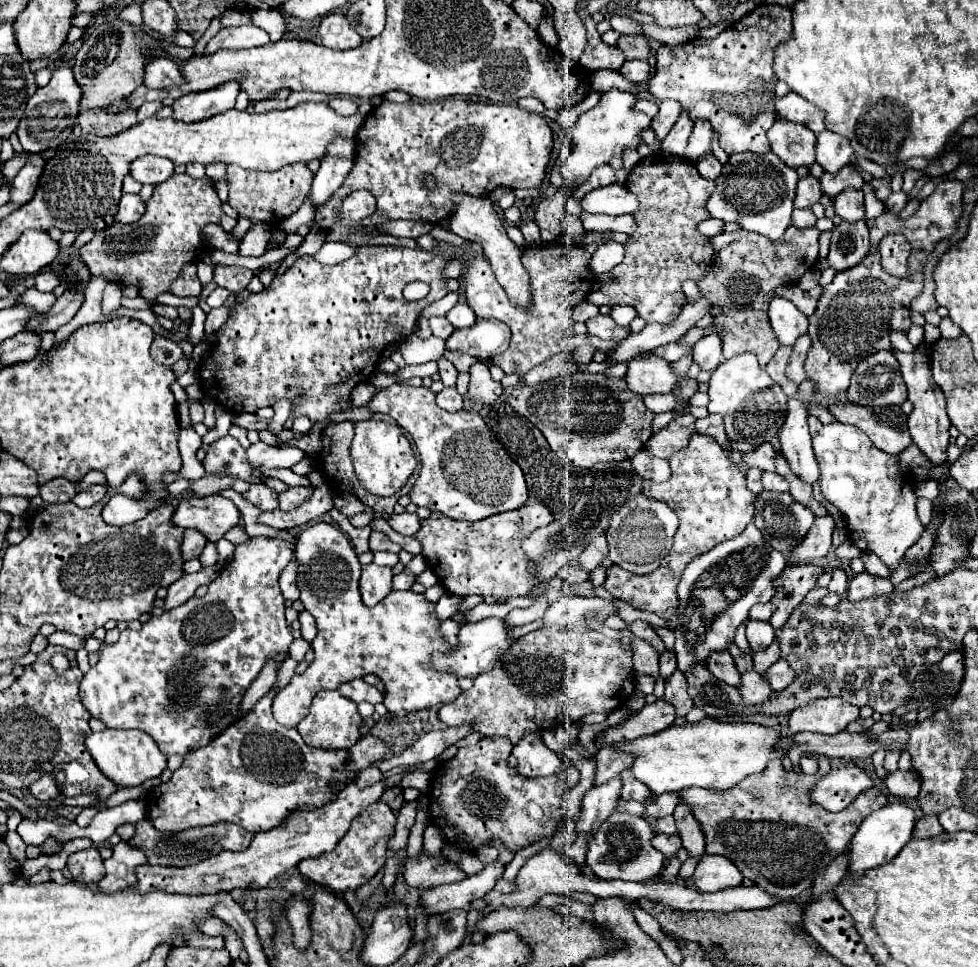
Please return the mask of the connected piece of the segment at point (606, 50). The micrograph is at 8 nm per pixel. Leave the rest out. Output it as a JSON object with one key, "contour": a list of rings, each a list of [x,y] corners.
{"contour":[[[587,16],[583,20],[585,28],[587,28],[587,48],[581,56],[581,66],[585,66],[587,70],[595,72],[595,70],[617,70],[617,66],[621,66],[625,62],[625,56],[621,54],[621,50],[617,50],[617,46],[607,46],[603,44],[599,32],[595,30],[595,22],[591,16]]]}

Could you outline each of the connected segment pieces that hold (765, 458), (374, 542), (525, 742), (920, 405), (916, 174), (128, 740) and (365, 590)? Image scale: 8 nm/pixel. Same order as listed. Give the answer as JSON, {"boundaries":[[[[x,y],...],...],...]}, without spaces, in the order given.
{"boundaries":[[[[763,444],[763,446],[759,446],[759,448],[753,450],[753,452],[745,452],[745,454],[743,454],[743,460],[745,460],[745,464],[747,464],[749,468],[761,468],[761,470],[775,472],[773,454],[775,454],[775,450],[773,450],[769,444]]],[[[371,532],[371,538],[369,538],[369,544],[371,544],[371,552],[399,552],[401,546],[399,544],[393,544],[385,534],[381,532]]],[[[527,732],[517,748],[513,746],[513,756],[517,758],[517,772],[523,776],[551,776],[563,768],[557,754],[543,744],[541,732]]],[[[917,346],[913,352],[893,352],[891,354],[897,358],[901,366],[903,380],[909,390],[909,400],[913,404],[913,412],[909,414],[909,434],[913,444],[927,456],[927,460],[933,466],[943,466],[947,462],[947,444],[949,444],[949,418],[945,412],[945,398],[939,386],[935,384],[929,368],[929,354],[925,346]]],[[[908,169],[903,173],[903,186],[902,191],[905,193],[909,193],[913,186],[915,185],[915,182],[921,178],[922,176],[925,176],[925,171],[922,170],[914,170],[914,169]]],[[[103,730],[103,732],[93,732],[85,740],[93,760],[97,762],[99,770],[113,780],[119,788],[123,786],[141,786],[145,780],[159,776],[167,768],[167,756],[159,750],[157,742],[149,738],[149,734],[141,730]]],[[[367,564],[363,566],[361,580],[359,580],[359,590],[365,606],[375,606],[379,604],[385,596],[393,592],[393,572],[391,568],[383,568],[377,564]]]]}

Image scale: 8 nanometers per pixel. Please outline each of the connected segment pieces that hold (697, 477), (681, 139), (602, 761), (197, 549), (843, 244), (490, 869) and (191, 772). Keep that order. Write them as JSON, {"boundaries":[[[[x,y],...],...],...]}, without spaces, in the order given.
{"boundaries":[[[[693,434],[689,446],[679,450],[669,458],[671,478],[663,484],[653,484],[645,480],[643,494],[665,502],[679,518],[679,530],[675,534],[675,544],[671,554],[661,562],[661,566],[647,576],[635,576],[619,566],[607,568],[607,580],[603,588],[619,600],[625,600],[633,608],[655,612],[663,620],[671,620],[679,610],[677,584],[685,566],[711,550],[713,546],[739,536],[745,526],[753,520],[755,494],[745,486],[745,476],[733,468],[729,452],[725,452],[715,438]]],[[[685,114],[675,122],[675,126],[671,128],[671,132],[667,134],[667,138],[661,142],[661,148],[669,154],[681,154],[685,152],[687,146],[687,138],[691,134],[693,122],[689,122],[689,118],[685,118]]],[[[605,746],[603,750],[599,750],[595,760],[597,760],[597,774],[595,774],[593,786],[605,784],[611,778],[617,778],[621,774],[621,770],[625,770],[629,766],[629,762],[633,762],[633,758],[629,758],[629,754],[617,754],[617,750],[613,746]]],[[[185,530],[183,534],[183,542],[181,542],[181,556],[183,560],[191,560],[191,558],[199,558],[203,548],[205,548],[207,540],[203,534],[199,534],[197,530]]],[[[865,220],[855,222],[849,226],[847,222],[841,222],[833,230],[831,238],[831,252],[827,256],[829,266],[835,270],[849,270],[857,264],[861,264],[869,256],[869,230]]],[[[493,862],[487,864],[481,874],[467,876],[461,882],[443,884],[437,888],[423,890],[421,894],[421,906],[427,916],[443,914],[449,910],[471,910],[471,902],[483,898],[487,892],[493,890],[495,882],[503,874],[503,864]]],[[[271,690],[265,698],[257,702],[257,706],[253,708],[253,712],[249,712],[249,716],[229,726],[229,730],[219,734],[219,738],[213,738],[209,746],[189,752],[185,756],[183,766],[173,772],[171,780],[153,788],[147,794],[145,804],[147,804],[149,820],[157,830],[173,832],[173,830],[185,830],[185,828],[207,826],[217,822],[233,822],[251,832],[269,830],[275,828],[289,812],[297,810],[299,806],[313,804],[319,808],[325,806],[327,802],[333,802],[339,790],[357,778],[357,772],[345,770],[345,764],[349,760],[349,750],[325,752],[317,748],[309,748],[295,728],[281,726],[271,714],[273,696],[275,692]]]]}

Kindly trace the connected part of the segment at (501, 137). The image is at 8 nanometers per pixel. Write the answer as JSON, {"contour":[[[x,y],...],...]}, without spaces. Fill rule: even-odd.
{"contour":[[[445,98],[439,102],[411,100],[405,104],[395,104],[383,100],[373,112],[367,114],[363,126],[357,132],[357,152],[355,164],[327,204],[317,208],[315,224],[323,230],[329,230],[341,210],[343,198],[351,192],[363,188],[369,190],[375,200],[375,212],[363,220],[363,226],[375,226],[383,220],[421,220],[439,224],[447,220],[455,210],[455,194],[469,196],[489,196],[497,186],[505,188],[539,188],[545,178],[545,168],[551,156],[551,128],[547,120],[535,112],[521,110],[515,104],[487,104],[481,100],[463,100],[463,98]],[[425,178],[433,178],[433,186],[425,186]]]}

